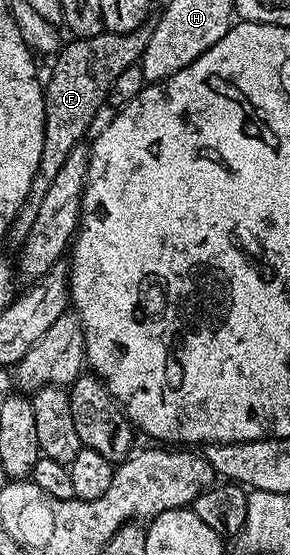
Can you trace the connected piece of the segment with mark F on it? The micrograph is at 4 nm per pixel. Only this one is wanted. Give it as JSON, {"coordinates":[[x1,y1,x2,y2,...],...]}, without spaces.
{"coordinates":[[105,30,96,36,69,39,69,44,55,53,56,61,52,64,52,73,49,74,48,80,46,76,46,83,42,88,44,120,52,120,52,116,56,116,56,120,60,120,64,128,72,128,72,136,68,136,68,140,56,140,56,136,52,136,52,140,42,138,42,145,48,144,48,148,42,148,41,165,61,165,73,148,81,143,84,131,91,126,104,95,107,92,109,95,114,77,124,68,133,67,141,59,148,35,149,33,144,30,134,32]]}

